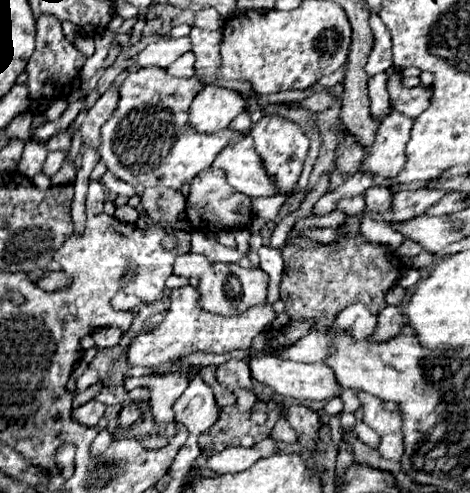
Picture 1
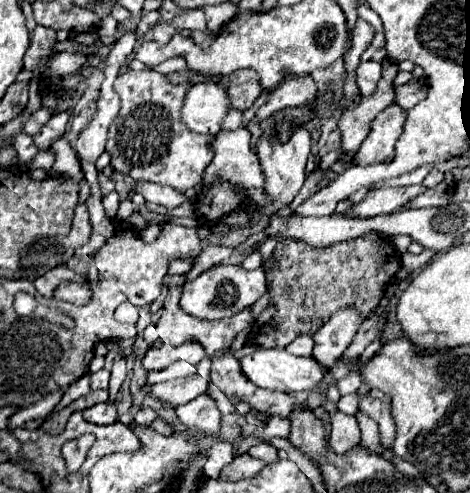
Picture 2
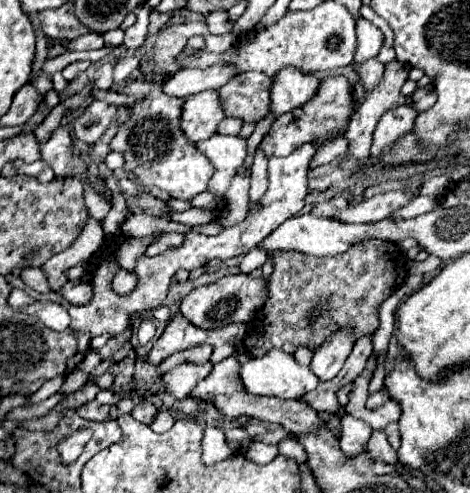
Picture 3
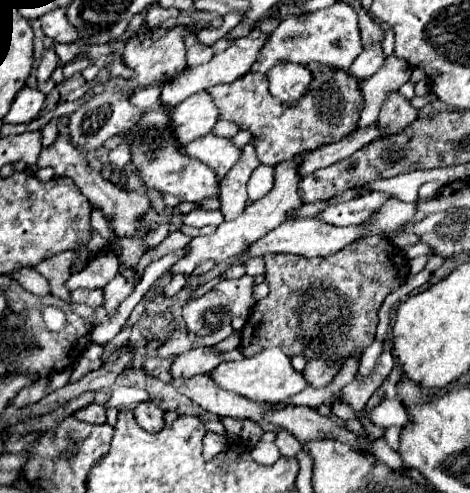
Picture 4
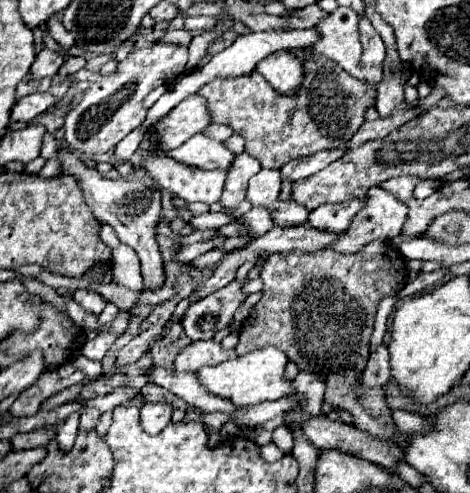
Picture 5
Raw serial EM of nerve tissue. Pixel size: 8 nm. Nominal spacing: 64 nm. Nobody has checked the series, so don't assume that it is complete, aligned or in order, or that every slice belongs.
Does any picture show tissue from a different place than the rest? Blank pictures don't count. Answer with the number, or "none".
none

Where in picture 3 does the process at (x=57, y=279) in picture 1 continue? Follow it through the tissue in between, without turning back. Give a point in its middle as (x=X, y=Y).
(x=77, y=293)

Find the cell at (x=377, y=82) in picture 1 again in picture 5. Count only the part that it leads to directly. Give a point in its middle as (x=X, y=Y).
(x=374, y=53)

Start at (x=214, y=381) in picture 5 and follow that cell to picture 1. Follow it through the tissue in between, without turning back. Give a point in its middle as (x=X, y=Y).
(x=304, y=381)

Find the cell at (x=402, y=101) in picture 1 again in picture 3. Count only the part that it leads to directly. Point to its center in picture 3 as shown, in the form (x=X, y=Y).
(x=424, y=100)

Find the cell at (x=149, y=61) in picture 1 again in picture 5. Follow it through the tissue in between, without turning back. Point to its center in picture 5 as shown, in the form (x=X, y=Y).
(x=340, y=43)

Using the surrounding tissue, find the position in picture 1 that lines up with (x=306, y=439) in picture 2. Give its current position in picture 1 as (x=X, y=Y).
(x=311, y=447)

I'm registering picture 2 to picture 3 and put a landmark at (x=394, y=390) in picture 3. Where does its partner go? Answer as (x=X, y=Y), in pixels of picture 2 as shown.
(x=388, y=385)

